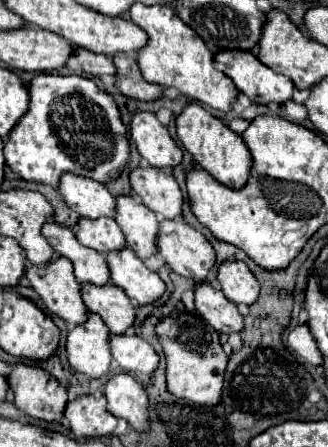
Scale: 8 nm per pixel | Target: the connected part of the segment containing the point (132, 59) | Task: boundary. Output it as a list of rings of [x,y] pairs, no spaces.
[[[134,52],[116,54],[114,64],[118,70],[116,72],[116,86],[126,98],[152,102],[152,100],[158,100],[162,96],[162,88],[158,84],[150,84],[142,78]]]

